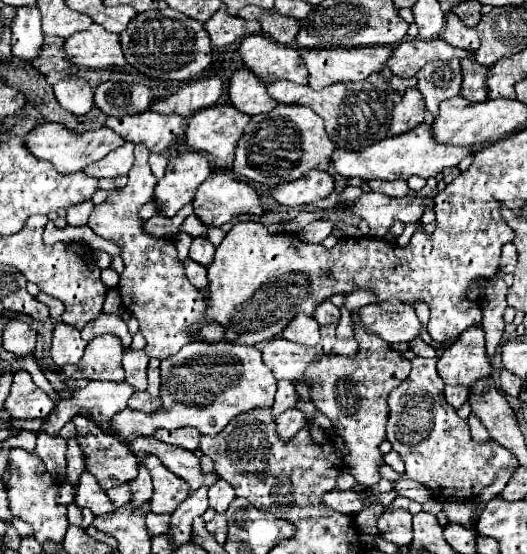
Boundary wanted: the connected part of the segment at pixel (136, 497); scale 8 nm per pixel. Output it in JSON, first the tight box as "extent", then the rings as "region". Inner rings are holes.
{"extent":[131,465,153,507],"region":[[[141,465],[139,467],[139,475],[131,481],[131,503],[135,507],[141,507],[141,503],[147,503],[151,493],[153,493],[153,485],[151,485],[151,477],[149,471]]]}

